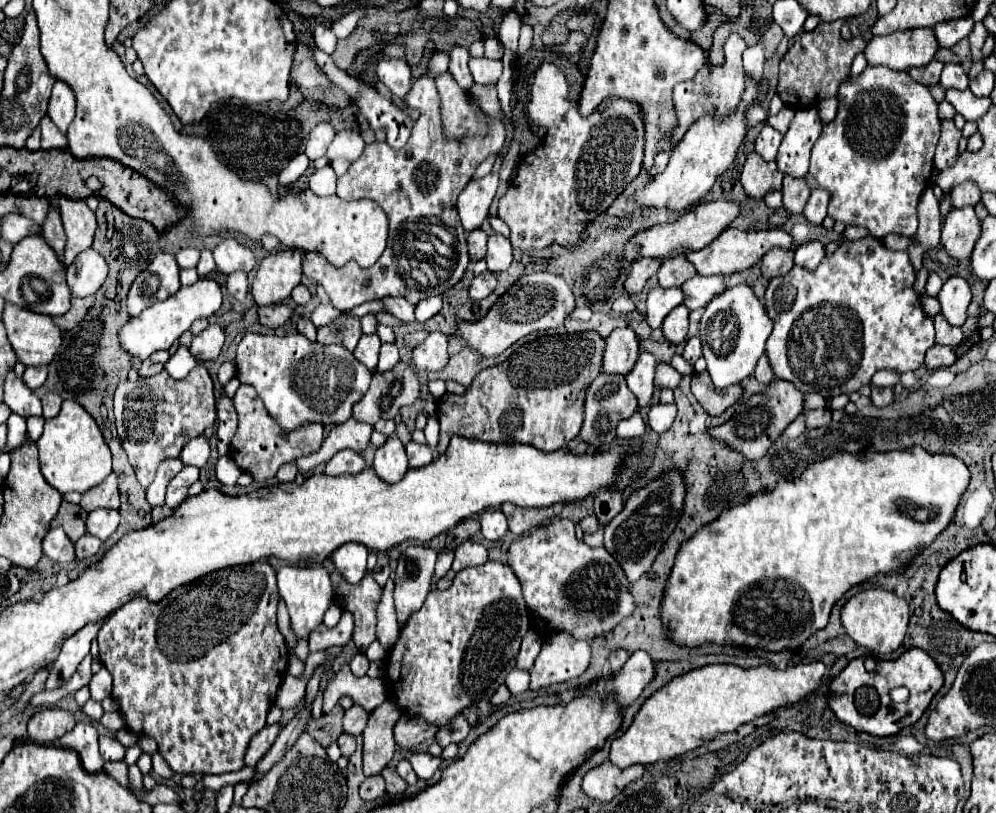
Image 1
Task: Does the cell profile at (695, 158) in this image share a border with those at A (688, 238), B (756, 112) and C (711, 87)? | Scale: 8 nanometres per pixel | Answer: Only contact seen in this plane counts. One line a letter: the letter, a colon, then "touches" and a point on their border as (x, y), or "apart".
A: touches (693, 206)
B: touches (745, 113)
C: touches (696, 121)

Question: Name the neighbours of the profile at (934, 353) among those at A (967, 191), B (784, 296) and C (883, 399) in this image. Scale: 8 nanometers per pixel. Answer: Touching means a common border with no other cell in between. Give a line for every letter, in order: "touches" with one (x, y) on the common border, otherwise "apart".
A: apart
B: touches (926, 352)
C: apart

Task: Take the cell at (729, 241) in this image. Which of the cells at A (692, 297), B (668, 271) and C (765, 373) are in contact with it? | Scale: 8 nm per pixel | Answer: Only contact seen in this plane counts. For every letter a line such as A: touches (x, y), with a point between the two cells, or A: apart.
A: touches (710, 275)
B: touches (691, 263)
C: apart

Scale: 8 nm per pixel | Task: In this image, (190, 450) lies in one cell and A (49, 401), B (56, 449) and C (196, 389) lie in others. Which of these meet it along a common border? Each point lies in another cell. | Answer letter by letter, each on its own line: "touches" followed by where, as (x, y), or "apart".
A: apart
B: apart
C: touches (188, 442)

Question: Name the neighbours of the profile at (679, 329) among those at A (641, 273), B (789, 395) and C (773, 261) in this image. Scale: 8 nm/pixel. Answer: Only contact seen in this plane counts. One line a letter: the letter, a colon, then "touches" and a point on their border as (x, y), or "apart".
A: apart
B: apart
C: apart

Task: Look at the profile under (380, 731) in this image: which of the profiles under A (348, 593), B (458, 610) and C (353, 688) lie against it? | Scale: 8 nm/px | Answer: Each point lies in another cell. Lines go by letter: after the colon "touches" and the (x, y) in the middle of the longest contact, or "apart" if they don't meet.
A: apart
B: touches (395, 704)
C: touches (379, 705)

